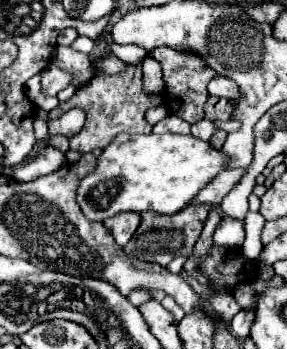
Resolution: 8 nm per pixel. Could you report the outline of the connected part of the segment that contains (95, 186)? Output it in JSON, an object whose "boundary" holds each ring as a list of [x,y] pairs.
{"boundary":[[[118,134],[98,156],[96,166],[92,172],[88,172],[76,192],[76,202],[86,218],[104,222],[106,218],[112,218],[120,212],[144,212],[154,210],[158,214],[176,214],[182,208],[188,206],[188,202],[194,198],[196,190],[204,186],[204,182],[210,182],[216,174],[224,170],[224,154],[220,150],[214,150],[208,142],[198,140],[194,136],[180,136],[180,134]]]}

